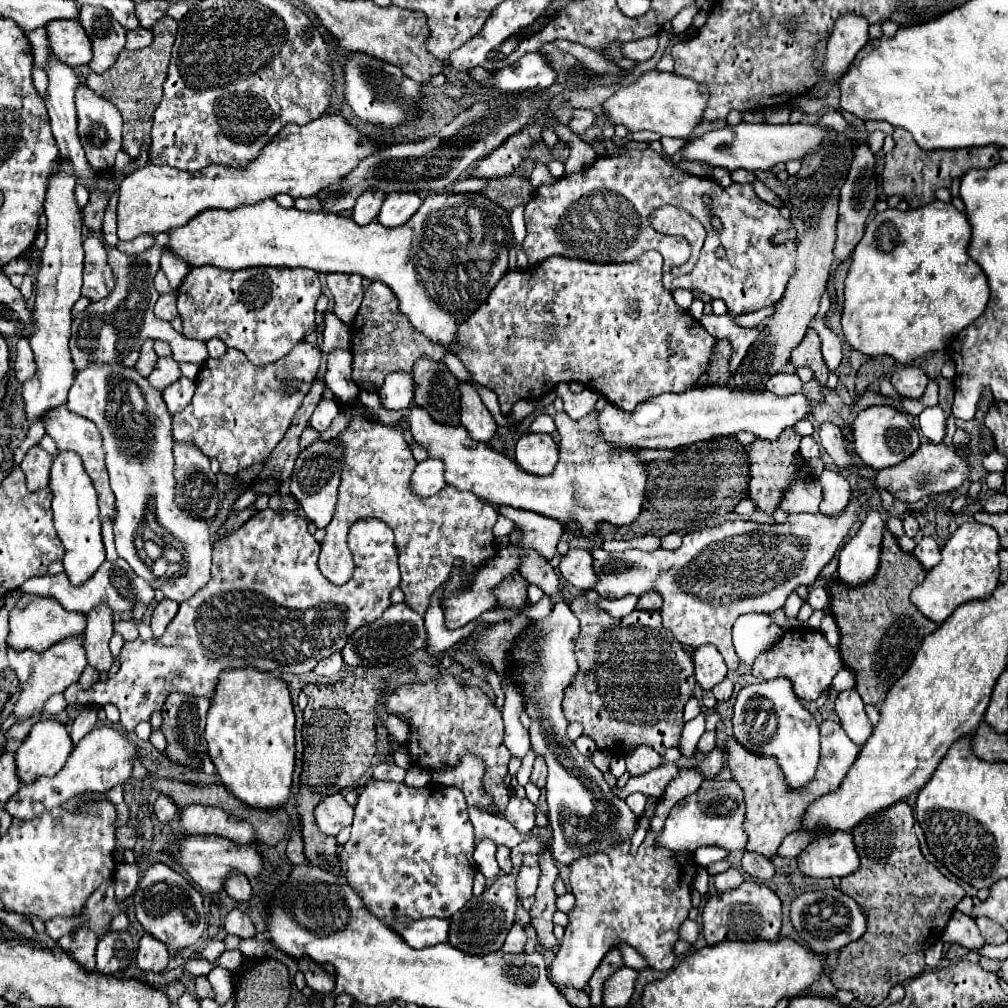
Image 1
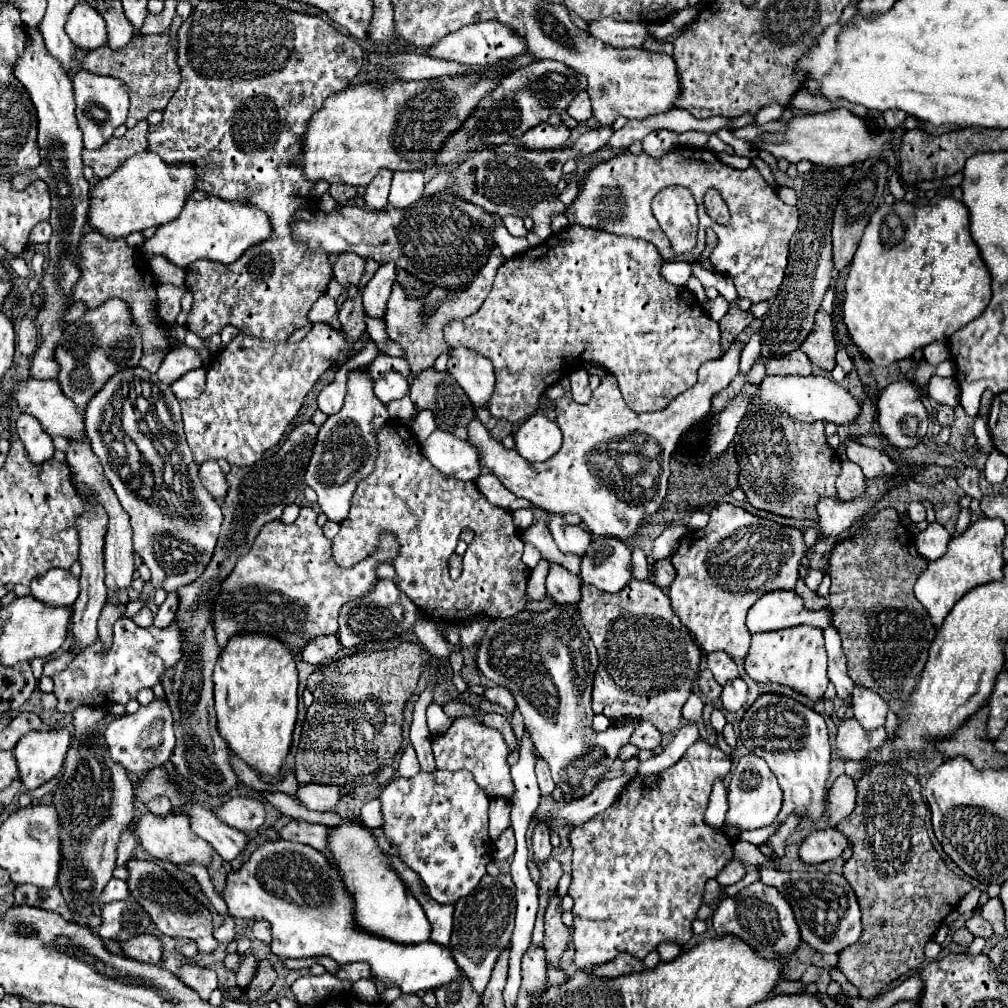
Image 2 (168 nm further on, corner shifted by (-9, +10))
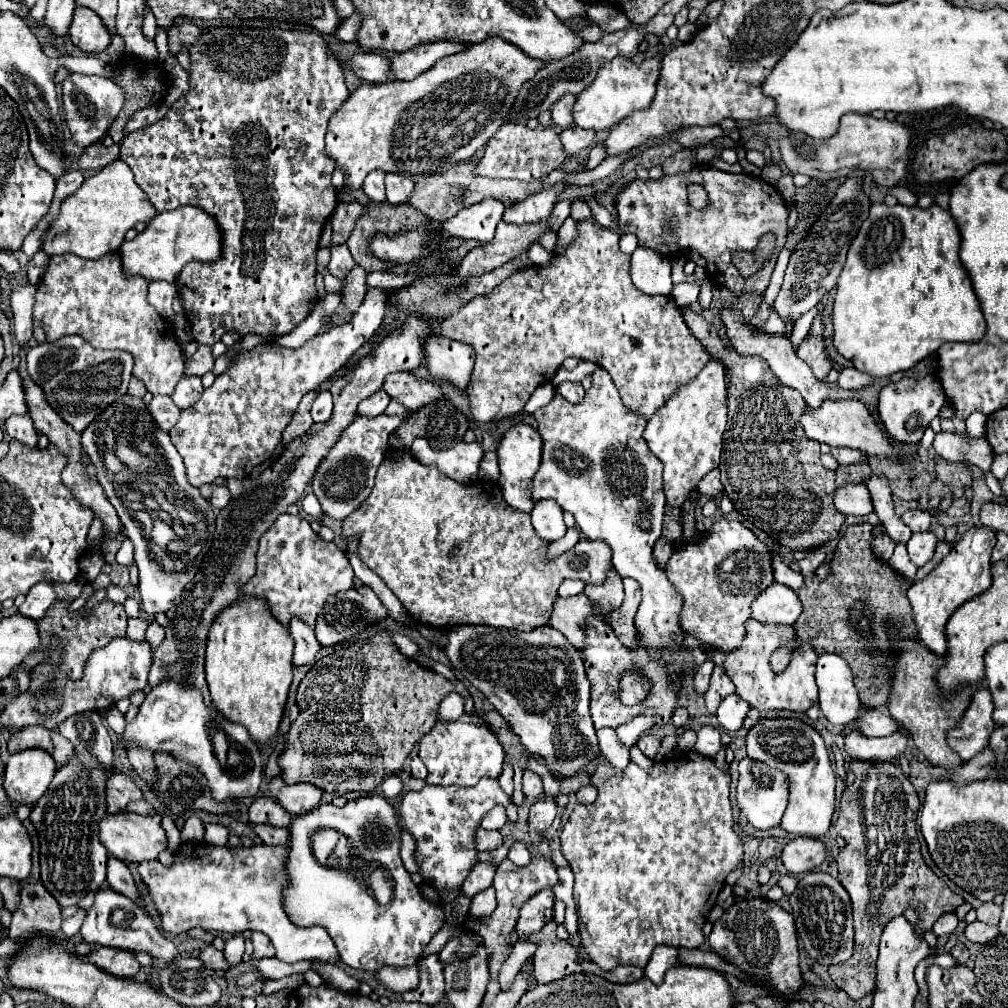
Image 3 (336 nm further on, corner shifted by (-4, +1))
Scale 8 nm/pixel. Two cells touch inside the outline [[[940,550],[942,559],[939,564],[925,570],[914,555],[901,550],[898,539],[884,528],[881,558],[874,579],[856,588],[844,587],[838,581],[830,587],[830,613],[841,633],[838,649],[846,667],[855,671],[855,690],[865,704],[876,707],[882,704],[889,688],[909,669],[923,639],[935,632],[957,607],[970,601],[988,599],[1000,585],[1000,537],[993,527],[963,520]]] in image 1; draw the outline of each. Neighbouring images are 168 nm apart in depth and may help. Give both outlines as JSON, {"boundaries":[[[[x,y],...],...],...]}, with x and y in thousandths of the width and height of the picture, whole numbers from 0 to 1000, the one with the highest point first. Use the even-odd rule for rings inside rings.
{"boundaries":[[[[953,517],[950,525],[934,541],[935,555],[929,563],[921,565],[918,575],[904,587],[903,594],[907,601],[924,614],[927,618],[935,619],[949,602],[962,596],[975,596],[983,591],[987,583],[992,580],[992,533],[985,523],[970,518]]],[[[877,524],[872,563],[867,574],[849,583],[826,577],[823,608],[834,628],[832,646],[839,662],[848,666],[848,685],[858,698],[872,701],[882,683],[893,674],[915,640],[916,634],[933,619],[919,614],[903,594],[904,587],[918,575],[921,565],[905,550],[897,549],[891,535]]]]}

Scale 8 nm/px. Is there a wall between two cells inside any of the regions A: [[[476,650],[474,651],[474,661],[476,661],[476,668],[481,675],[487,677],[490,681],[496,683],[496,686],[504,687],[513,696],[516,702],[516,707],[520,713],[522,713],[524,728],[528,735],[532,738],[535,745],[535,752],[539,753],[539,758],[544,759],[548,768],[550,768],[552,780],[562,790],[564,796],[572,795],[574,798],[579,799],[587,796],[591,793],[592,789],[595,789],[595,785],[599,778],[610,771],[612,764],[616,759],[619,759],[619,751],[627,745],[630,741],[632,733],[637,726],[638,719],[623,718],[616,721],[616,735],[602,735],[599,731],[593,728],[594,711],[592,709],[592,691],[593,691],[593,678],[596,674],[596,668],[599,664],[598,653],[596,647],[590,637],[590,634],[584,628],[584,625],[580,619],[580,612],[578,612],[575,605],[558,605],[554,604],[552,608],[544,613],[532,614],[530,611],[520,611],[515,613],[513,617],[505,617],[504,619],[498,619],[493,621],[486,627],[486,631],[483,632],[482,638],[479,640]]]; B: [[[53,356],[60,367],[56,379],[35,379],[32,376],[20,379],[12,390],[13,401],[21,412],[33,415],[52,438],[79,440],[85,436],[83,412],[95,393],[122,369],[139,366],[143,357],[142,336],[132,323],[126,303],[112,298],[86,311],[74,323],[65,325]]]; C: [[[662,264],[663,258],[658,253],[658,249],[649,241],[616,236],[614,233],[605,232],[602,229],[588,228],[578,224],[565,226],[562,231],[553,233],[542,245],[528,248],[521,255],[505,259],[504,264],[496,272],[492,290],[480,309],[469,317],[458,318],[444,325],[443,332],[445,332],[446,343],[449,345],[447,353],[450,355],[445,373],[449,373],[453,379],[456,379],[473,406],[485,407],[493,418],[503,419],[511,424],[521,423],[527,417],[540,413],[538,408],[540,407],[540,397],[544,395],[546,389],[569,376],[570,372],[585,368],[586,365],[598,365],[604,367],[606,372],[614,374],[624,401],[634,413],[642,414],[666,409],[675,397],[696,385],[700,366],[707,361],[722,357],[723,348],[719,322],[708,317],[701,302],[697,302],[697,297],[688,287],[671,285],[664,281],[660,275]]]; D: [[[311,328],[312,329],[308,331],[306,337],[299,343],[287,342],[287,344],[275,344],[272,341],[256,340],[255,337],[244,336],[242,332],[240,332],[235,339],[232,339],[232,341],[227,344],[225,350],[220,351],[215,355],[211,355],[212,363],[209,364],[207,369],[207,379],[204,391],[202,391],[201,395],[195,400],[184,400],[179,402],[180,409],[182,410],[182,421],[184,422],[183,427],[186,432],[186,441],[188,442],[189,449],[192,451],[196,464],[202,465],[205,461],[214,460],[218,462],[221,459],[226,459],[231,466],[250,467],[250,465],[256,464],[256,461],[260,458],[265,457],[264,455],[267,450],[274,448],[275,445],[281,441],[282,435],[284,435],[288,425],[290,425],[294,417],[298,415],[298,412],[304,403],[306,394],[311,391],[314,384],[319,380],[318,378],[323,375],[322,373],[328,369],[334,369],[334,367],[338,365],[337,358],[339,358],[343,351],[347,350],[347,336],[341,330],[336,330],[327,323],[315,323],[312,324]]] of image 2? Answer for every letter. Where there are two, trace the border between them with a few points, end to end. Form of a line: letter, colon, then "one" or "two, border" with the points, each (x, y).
A: one
B: two, border (54, 380), (59, 388), (82, 412)
C: two, border (449, 346), (463, 344), (479, 352), (491, 362), (494, 383), (486, 407)
D: one

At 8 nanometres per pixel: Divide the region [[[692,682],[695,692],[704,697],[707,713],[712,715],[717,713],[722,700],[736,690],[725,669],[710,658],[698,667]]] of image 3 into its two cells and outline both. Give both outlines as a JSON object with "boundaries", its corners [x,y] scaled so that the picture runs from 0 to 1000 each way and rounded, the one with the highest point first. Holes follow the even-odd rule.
{"boundaries":[[[[706,654],[699,655],[690,665],[688,671],[688,681],[689,687],[693,690],[699,691],[699,688],[704,681],[704,671],[706,669],[709,657]]],[[[709,660],[704,671],[704,681],[698,691],[701,707],[710,708],[716,694],[723,690],[723,688],[728,688],[729,685],[730,683],[725,673],[721,671],[719,664]]]]}

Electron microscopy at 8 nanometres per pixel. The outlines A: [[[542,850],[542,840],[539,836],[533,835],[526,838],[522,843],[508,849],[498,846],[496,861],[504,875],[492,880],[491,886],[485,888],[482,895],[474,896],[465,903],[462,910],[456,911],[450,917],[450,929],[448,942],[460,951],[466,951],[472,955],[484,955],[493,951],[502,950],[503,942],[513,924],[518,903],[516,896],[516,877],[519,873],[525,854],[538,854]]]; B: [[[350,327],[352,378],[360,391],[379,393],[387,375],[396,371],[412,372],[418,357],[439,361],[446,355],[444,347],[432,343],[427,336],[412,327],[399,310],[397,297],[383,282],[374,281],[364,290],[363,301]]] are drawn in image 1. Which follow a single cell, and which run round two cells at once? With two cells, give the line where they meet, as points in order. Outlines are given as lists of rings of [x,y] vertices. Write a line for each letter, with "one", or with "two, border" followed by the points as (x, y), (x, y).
A: two, border (510, 849), (509, 858), (512, 870), (504, 874)
B: one

